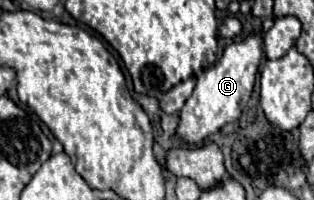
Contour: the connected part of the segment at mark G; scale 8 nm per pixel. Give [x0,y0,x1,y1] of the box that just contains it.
[178,31,264,143]

